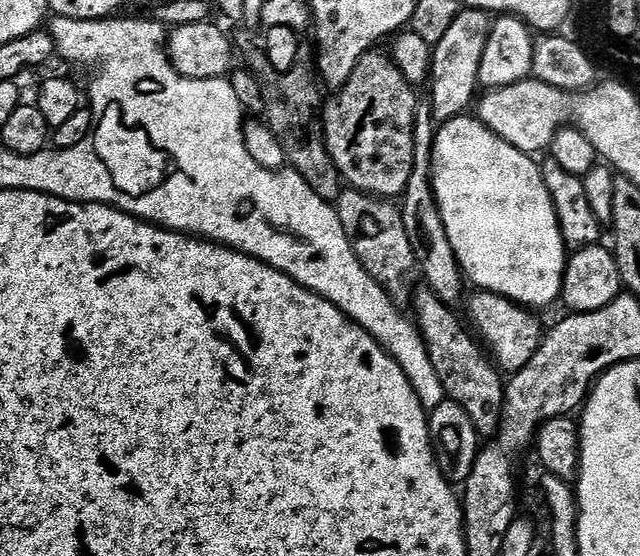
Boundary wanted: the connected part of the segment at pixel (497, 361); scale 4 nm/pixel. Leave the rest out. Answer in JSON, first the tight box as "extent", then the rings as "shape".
{"extent":[466,290,545,373],"shape":[[[476,290],[474,294],[471,300],[470,298],[466,300],[468,315],[466,318],[469,323],[471,318],[470,326],[474,334],[485,344],[495,366],[503,373],[514,373],[525,369],[525,365],[533,361],[533,353],[537,353],[539,343],[545,334],[545,327],[539,324],[539,319],[535,316],[538,314],[492,291]]]}

